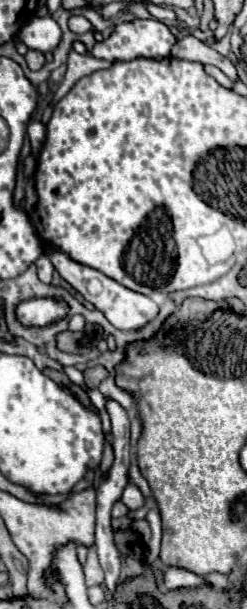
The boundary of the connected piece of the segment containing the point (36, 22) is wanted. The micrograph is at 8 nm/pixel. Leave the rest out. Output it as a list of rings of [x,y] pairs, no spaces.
[[[33,16],[17,34],[17,38],[33,50],[51,52],[61,40],[61,28],[51,16]]]

